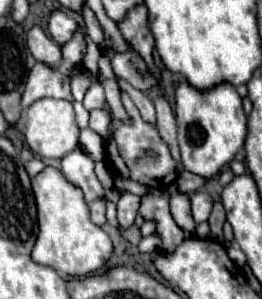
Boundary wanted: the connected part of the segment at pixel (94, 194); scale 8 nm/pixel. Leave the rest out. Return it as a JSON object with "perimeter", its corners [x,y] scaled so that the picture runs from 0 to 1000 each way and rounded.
{"perimeter":[[[286,498],[271,512],[256,512],[233,538],[233,579],[240,592],[302,625],[324,652],[324,672],[347,679],[347,672],[370,672],[385,666],[408,692],[408,739],[447,759],[447,732],[439,732],[439,679],[424,679],[401,645],[393,645],[393,619],[378,612],[378,599],[363,592],[355,579],[355,538],[309,505],[309,498]]]}

